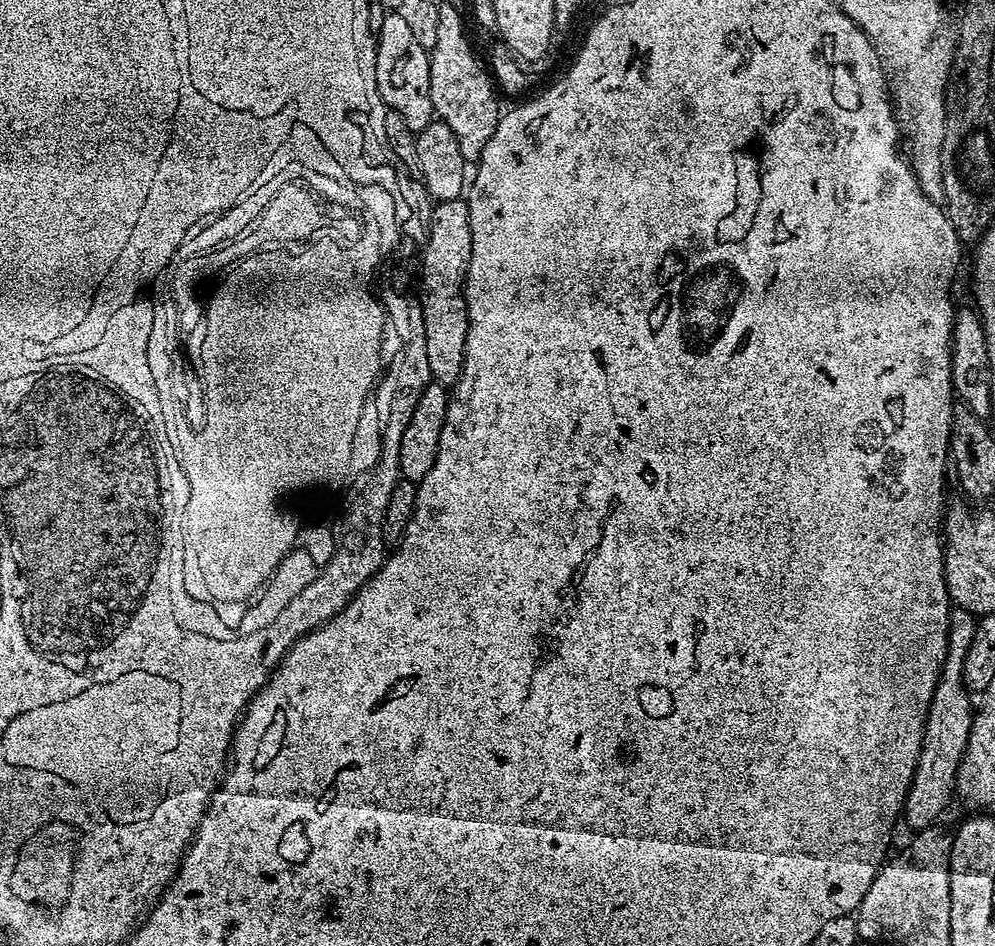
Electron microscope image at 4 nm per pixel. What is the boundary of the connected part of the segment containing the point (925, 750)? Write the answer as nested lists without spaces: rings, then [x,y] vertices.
[[[953,607],[948,617],[948,649],[944,665],[940,667],[934,698],[930,698],[924,723],[922,750],[918,754],[918,766],[914,770],[912,785],[904,799],[902,820],[903,823],[916,828],[912,830],[931,829],[935,825],[932,823],[947,810],[948,803],[956,792],[956,775],[960,769],[960,762],[964,759],[974,715],[973,701],[972,704],[968,701],[969,693],[964,687],[964,663],[966,650],[970,650],[970,642],[974,638],[976,621],[975,615],[958,607]]]

